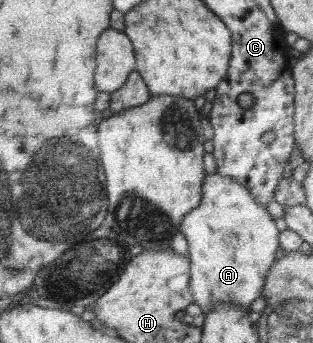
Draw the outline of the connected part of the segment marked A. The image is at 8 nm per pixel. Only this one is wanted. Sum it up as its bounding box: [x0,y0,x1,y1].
[179,173,279,313]

